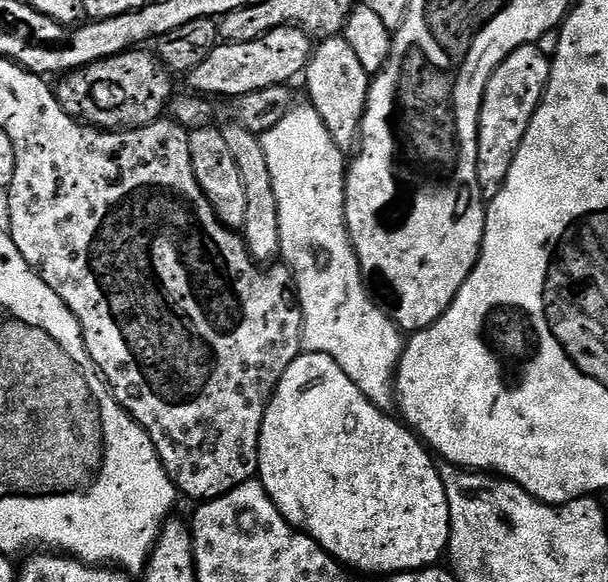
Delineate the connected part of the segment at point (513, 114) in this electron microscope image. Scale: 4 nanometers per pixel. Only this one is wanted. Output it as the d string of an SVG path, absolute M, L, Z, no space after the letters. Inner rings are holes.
M536 44L524 45L515 50L506 61L491 75L491 79L485 88L483 103L479 111L479 131L477 132L477 178L481 188L482 198L486 202L493 201L495 195L503 187L507 179L507 171L511 171L511 163L523 143L523 135L527 135L527 127L535 115L535 111L541 105L545 94L545 88L549 82L550 58Z

